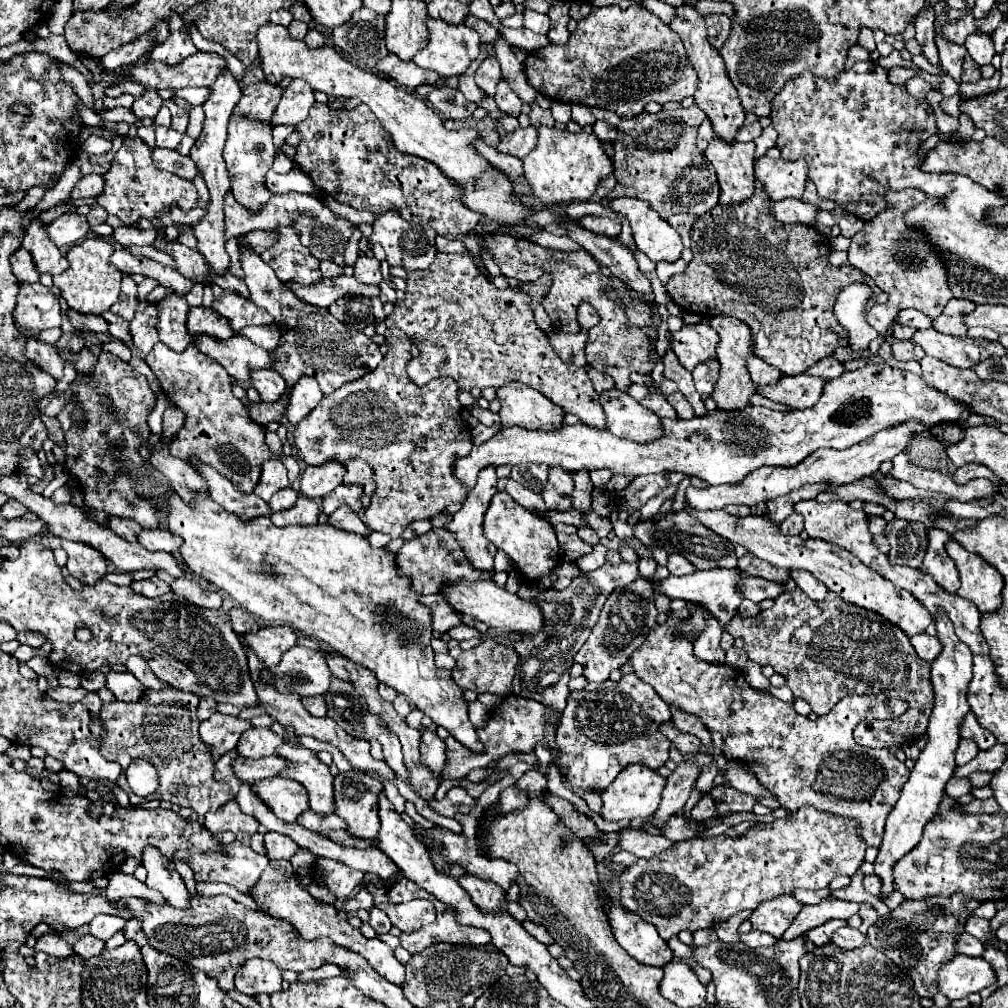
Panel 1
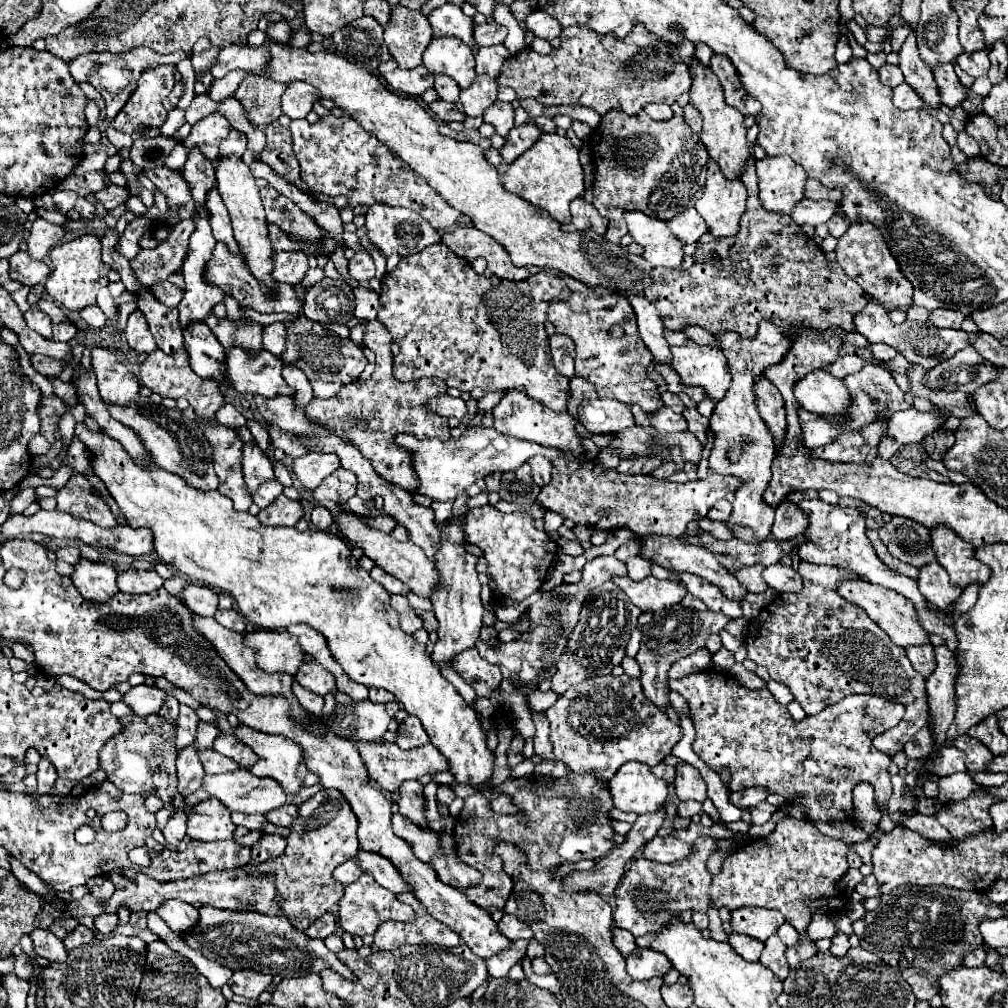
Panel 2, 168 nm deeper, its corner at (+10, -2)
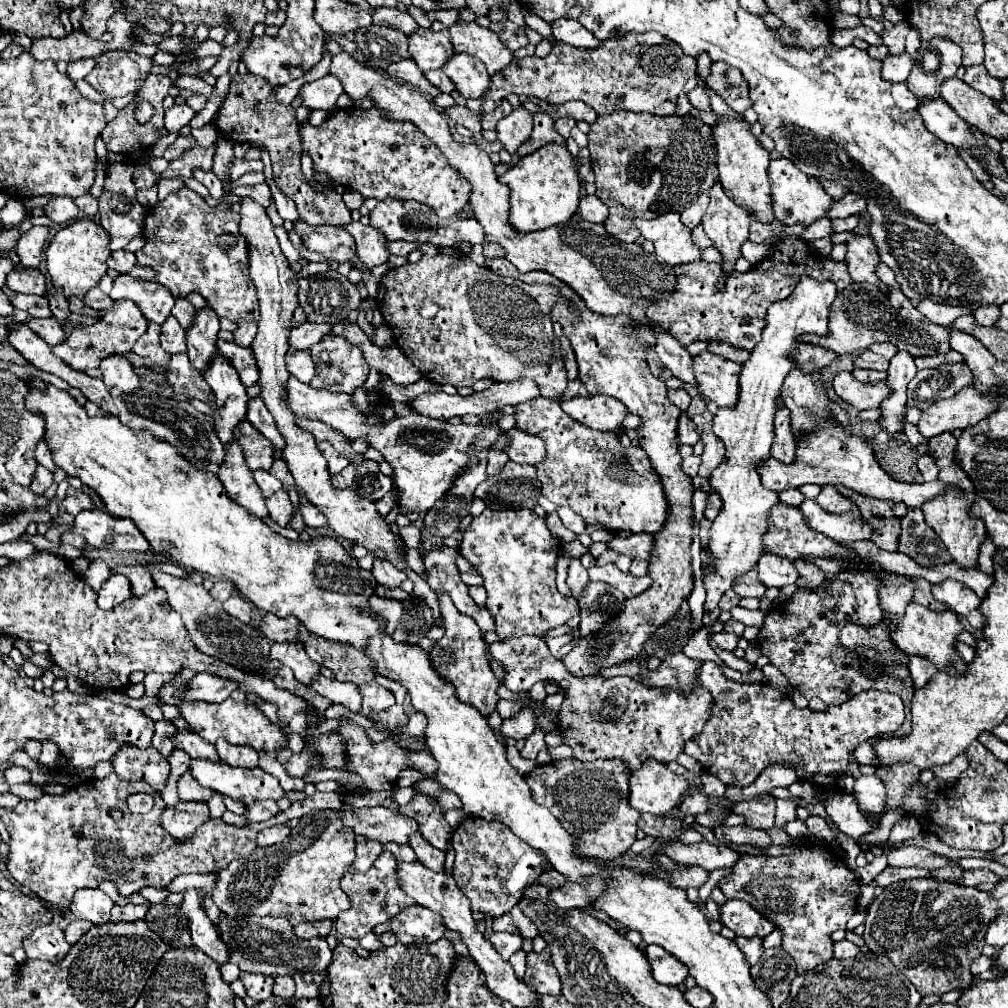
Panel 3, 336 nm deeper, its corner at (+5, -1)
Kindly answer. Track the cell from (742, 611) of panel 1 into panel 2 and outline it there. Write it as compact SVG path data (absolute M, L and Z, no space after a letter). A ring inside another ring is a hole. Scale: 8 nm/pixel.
M673 604L667 606L661 612L655 612L653 620L643 626L643 638L641 638L641 648L635 656L635 660L641 666L641 686L643 694L661 708L661 712L667 712L669 706L669 690L667 690L667 670L673 666L683 656L689 656L693 650L703 648L705 640L711 634L717 634L719 630L725 628L725 624L731 618L725 618L725 614L717 614L711 610L699 612L699 610L689 610L683 608L683 604Z

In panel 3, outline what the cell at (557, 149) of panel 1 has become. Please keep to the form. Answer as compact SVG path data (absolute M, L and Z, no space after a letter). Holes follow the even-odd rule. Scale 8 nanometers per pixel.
M558 143L544 145L538 151L522 157L500 177L500 183L510 187L510 225L518 233L540 231L558 223L566 223L578 209L582 185L572 167L572 155Z

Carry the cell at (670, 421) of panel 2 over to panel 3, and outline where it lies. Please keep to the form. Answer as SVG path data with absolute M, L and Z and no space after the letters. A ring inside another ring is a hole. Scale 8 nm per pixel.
M682 413L678 421L678 439L684 445L696 445L696 441L700 439L696 433L696 425L692 423L692 419L688 419L686 413Z

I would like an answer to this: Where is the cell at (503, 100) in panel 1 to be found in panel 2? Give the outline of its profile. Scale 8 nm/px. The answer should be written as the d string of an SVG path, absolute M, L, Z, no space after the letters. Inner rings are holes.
M497 100L497 102L493 102L493 106L489 106L489 110L485 110L483 120L491 122L495 126L497 134L501 134L505 138L507 132L513 128L513 106Z

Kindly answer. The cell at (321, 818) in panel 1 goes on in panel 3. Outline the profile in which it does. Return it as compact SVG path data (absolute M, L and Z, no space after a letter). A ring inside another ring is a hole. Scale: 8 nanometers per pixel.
M258 801L254 805L246 807L244 817L248 821L266 821L278 813L278 805L274 801Z

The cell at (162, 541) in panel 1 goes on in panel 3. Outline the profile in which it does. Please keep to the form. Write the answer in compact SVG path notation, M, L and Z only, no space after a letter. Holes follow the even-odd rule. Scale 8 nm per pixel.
M100 509L78 513L74 533L82 535L90 547L140 553L150 549L146 537L130 519L120 519Z

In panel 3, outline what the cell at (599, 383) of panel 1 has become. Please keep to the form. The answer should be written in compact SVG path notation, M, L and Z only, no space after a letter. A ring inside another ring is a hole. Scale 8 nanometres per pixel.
M574 379L574 381L568 383L566 393L562 395L562 401L568 401L568 399L572 399L572 397L586 397L586 395L588 395L588 391L586 391L586 387L582 385L582 381L580 381L580 379Z

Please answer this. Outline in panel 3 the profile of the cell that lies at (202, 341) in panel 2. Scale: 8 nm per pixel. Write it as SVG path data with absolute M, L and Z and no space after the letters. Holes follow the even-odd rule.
M214 355L214 361L208 365L204 379L210 385L216 403L216 413L212 415L214 431L226 447L238 441L238 425L242 419L246 419L248 395L230 361L218 355Z

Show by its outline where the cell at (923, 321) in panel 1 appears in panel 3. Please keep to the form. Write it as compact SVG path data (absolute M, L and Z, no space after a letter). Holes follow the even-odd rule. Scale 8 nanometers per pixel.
M920 301L918 303L918 311L922 315L926 315L930 321L940 323L940 325L952 325L952 321L960 315L968 315L974 309L966 309L960 305L940 305L940 303L932 303L932 301Z

